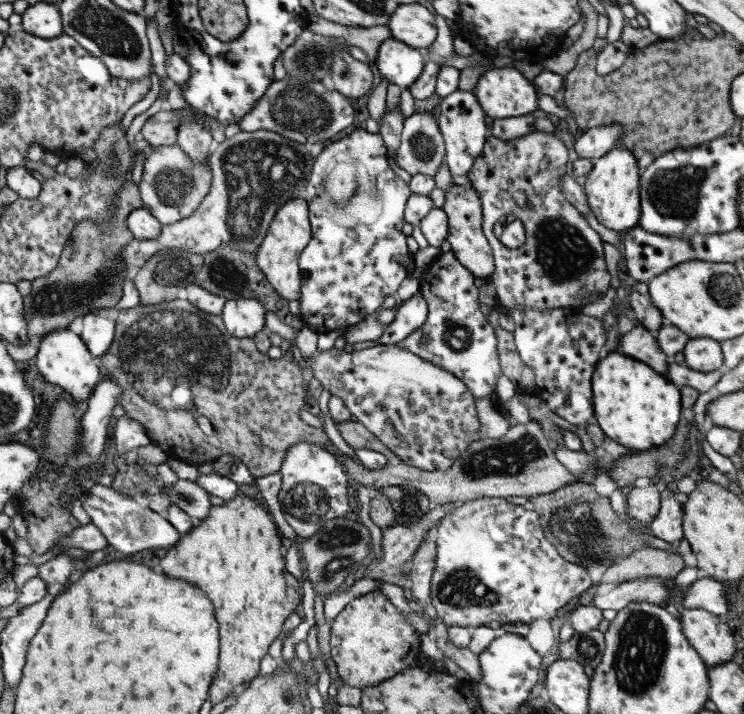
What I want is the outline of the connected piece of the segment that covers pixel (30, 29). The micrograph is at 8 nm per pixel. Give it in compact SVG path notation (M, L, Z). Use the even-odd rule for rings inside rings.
M37 1L20 14L22 30L41 38L55 38L62 33L60 14L52 3Z

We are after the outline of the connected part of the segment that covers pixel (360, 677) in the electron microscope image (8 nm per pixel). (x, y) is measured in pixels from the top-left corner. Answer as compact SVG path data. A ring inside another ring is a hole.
M378 590L353 598L331 622L329 637L329 654L342 684L360 690L416 666L421 656L418 634Z

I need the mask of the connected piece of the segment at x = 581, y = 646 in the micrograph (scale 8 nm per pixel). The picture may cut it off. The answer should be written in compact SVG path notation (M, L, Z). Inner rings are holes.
M598 630L586 634L573 632L569 640L559 642L559 658L575 660L581 667L595 669L605 649L604 634Z

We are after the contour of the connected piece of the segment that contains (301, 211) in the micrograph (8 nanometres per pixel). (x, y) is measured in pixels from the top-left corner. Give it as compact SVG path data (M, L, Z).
M299 197L287 200L273 215L263 241L253 253L259 270L273 290L286 302L299 298L298 257L309 243L311 236L308 208L304 199Z

